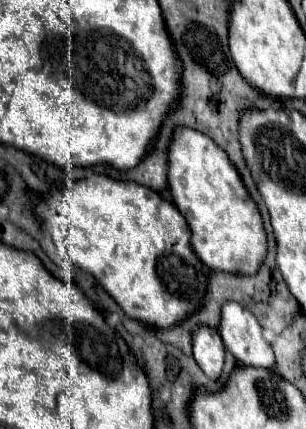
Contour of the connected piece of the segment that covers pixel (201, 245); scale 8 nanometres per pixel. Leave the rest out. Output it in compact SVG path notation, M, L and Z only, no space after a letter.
M181 127L169 145L169 189L193 231L193 251L213 271L255 275L267 255L267 233L257 203L227 153L203 133Z

